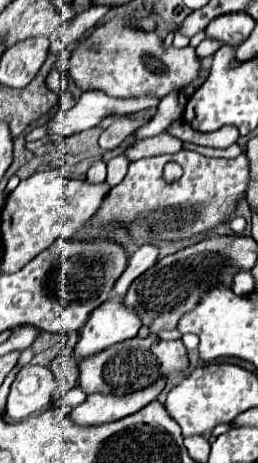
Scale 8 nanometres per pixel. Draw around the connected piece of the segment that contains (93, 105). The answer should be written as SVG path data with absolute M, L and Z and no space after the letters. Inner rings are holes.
M88 91L88 93L80 95L80 99L76 101L76 105L72 109L56 113L56 117L50 119L48 131L52 135L66 139L66 137L82 133L90 127L96 127L104 117L136 113L136 111L142 111L152 105L158 105L156 97L114 99L102 91Z

